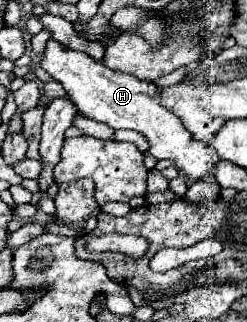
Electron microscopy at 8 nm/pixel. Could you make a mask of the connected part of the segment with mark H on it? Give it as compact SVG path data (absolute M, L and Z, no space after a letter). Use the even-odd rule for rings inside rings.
M54 39L48 41L42 55L42 67L56 81L62 83L64 91L76 103L78 111L88 119L102 121L112 129L134 129L142 133L150 143L150 153L156 159L170 159L174 167L192 181L208 179L214 165L220 161L216 151L202 141L194 141L182 119L178 119L170 109L160 105L160 87L152 82L140 81L132 75L108 69L102 61L94 61L82 51L62 47Z

